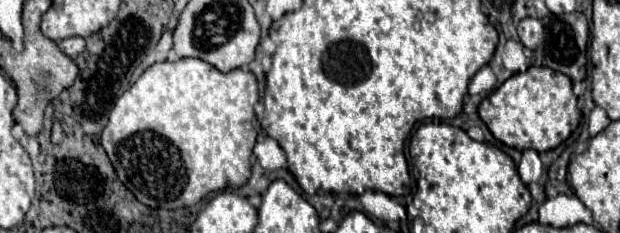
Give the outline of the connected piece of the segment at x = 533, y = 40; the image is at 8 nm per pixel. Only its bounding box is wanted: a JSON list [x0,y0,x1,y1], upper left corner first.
[516,17,544,49]

